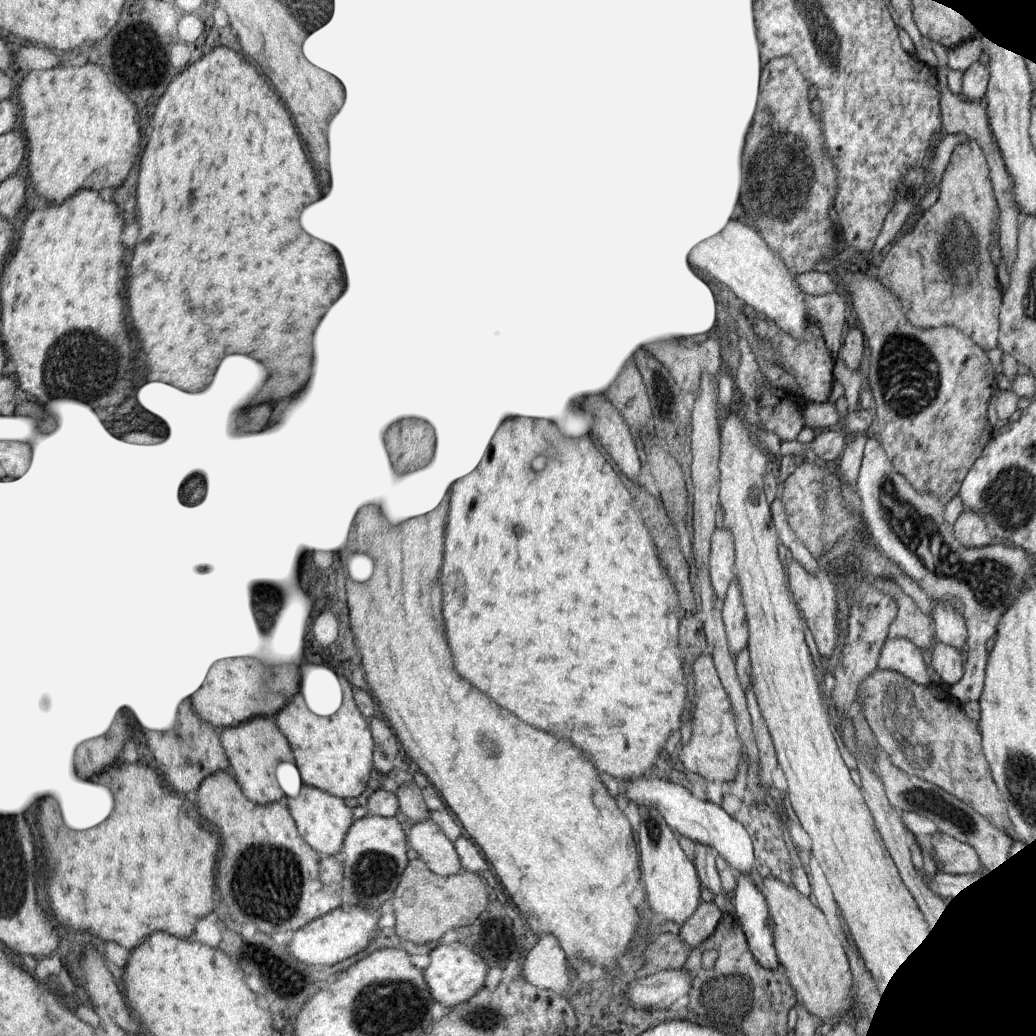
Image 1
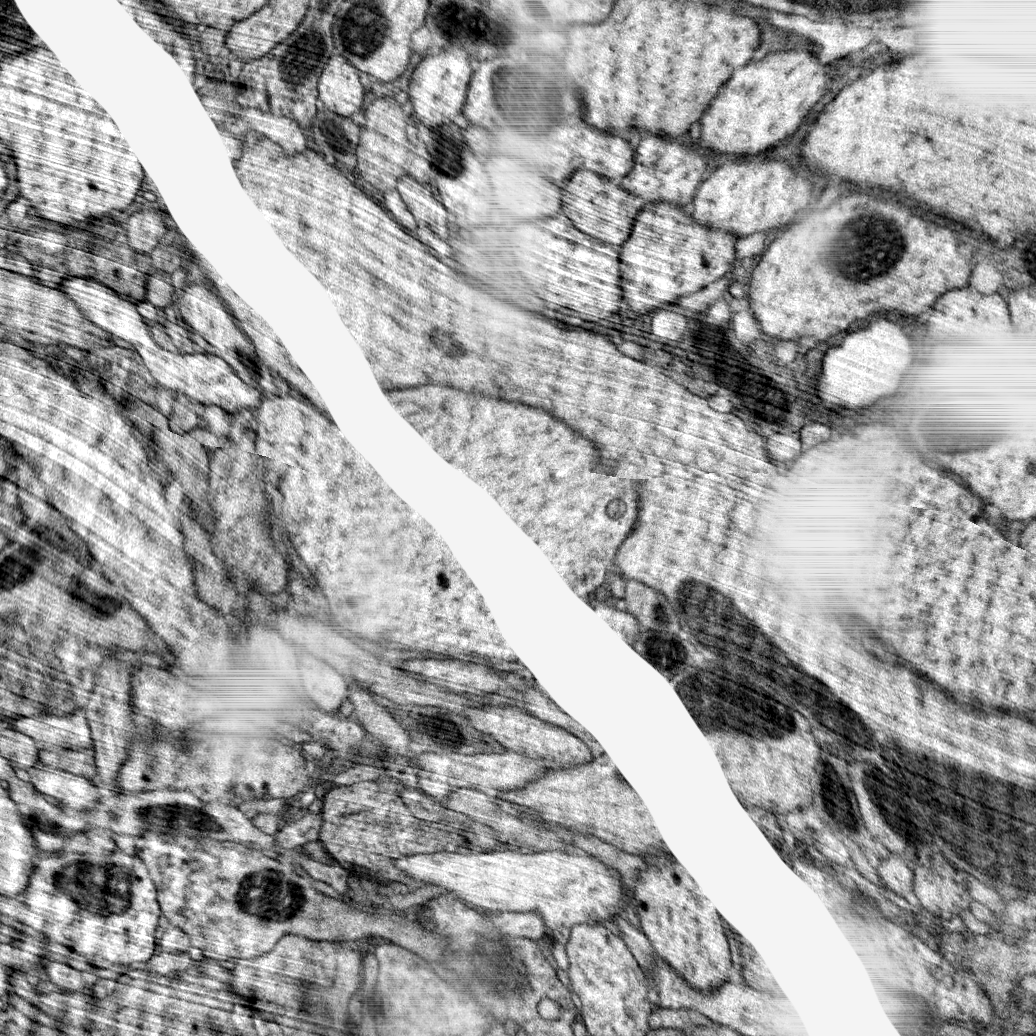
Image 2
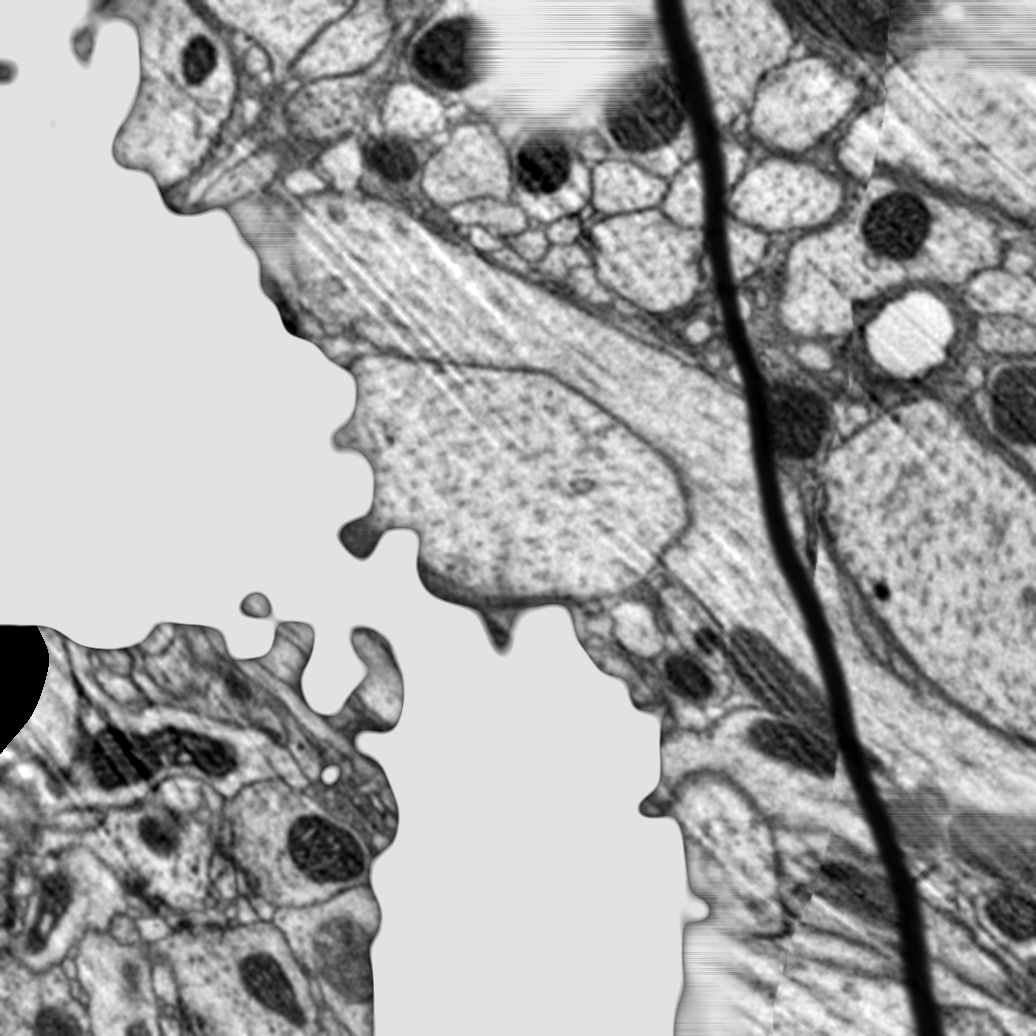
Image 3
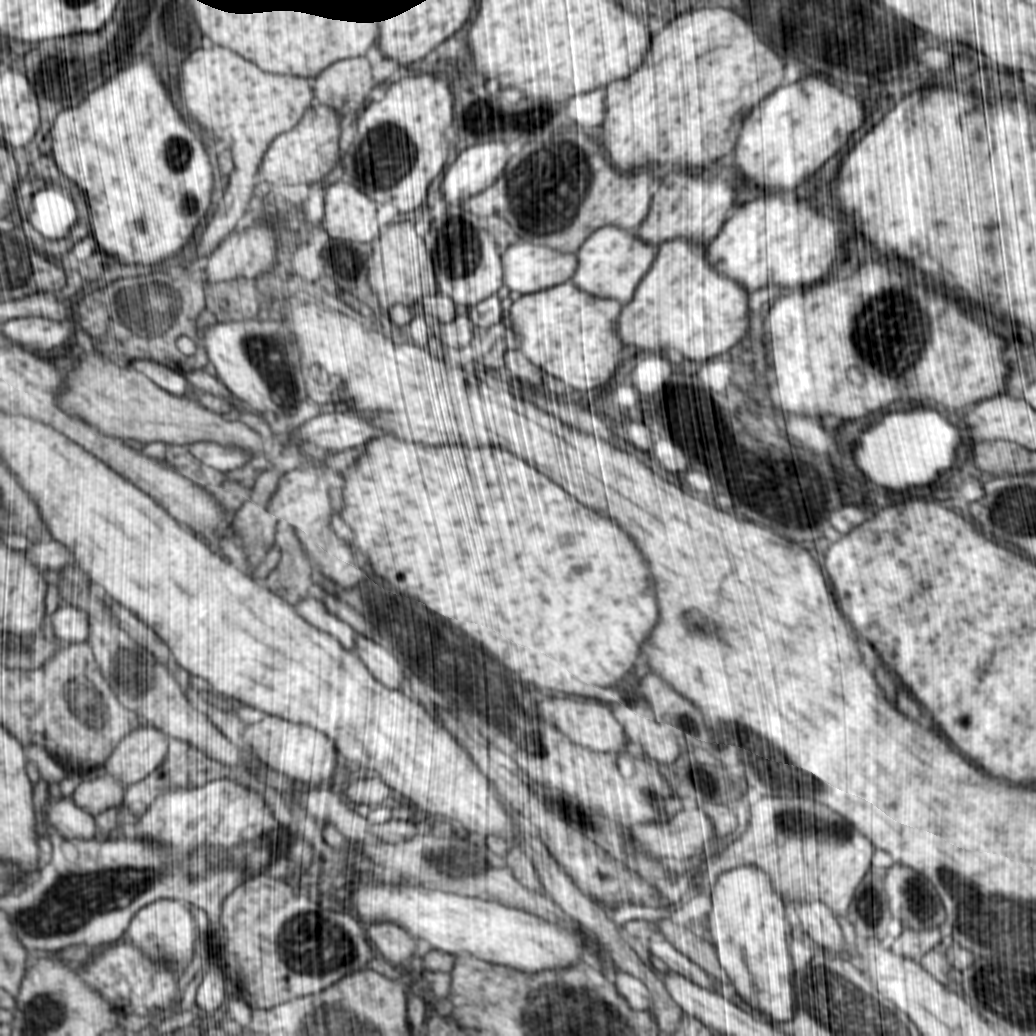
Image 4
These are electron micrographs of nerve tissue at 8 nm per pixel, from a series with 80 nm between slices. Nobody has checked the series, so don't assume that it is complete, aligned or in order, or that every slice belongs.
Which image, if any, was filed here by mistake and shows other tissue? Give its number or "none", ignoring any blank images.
none

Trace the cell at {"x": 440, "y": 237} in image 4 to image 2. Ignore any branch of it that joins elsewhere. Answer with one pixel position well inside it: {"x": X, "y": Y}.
{"x": 465, "y": 188}

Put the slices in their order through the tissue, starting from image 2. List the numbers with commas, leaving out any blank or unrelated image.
2, 1, 3, 4

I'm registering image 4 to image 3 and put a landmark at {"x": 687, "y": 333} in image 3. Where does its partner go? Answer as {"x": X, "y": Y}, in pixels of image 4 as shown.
{"x": 612, "y": 412}

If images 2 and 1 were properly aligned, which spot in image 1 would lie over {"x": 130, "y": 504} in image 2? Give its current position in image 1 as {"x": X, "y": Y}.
{"x": 813, "y": 782}

